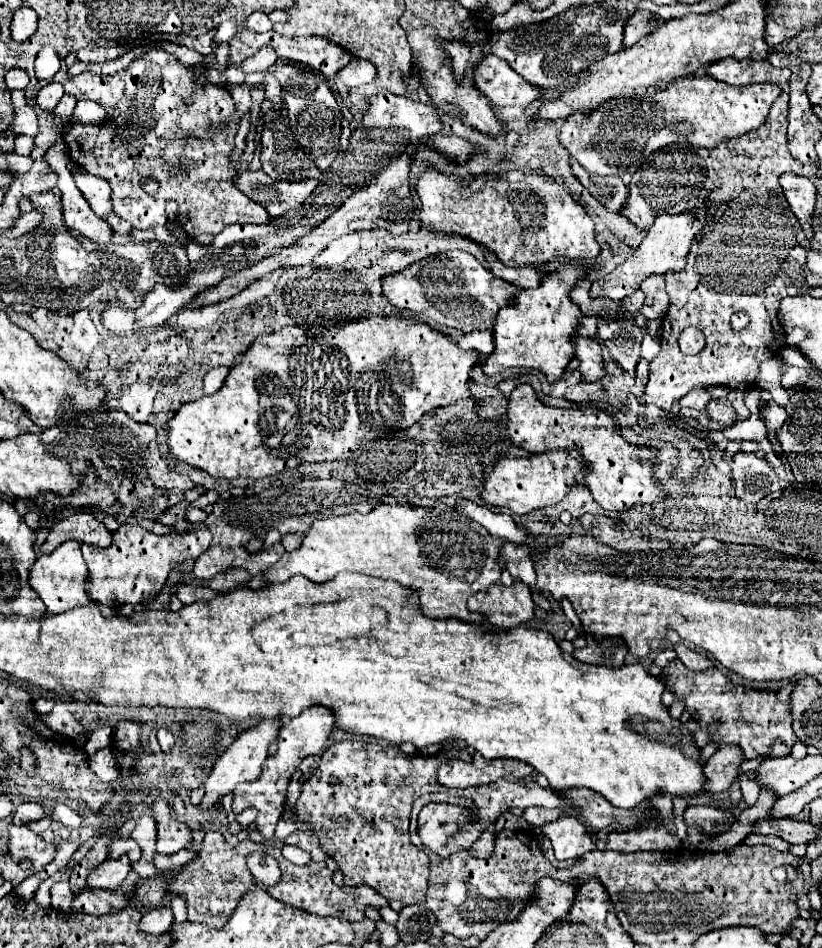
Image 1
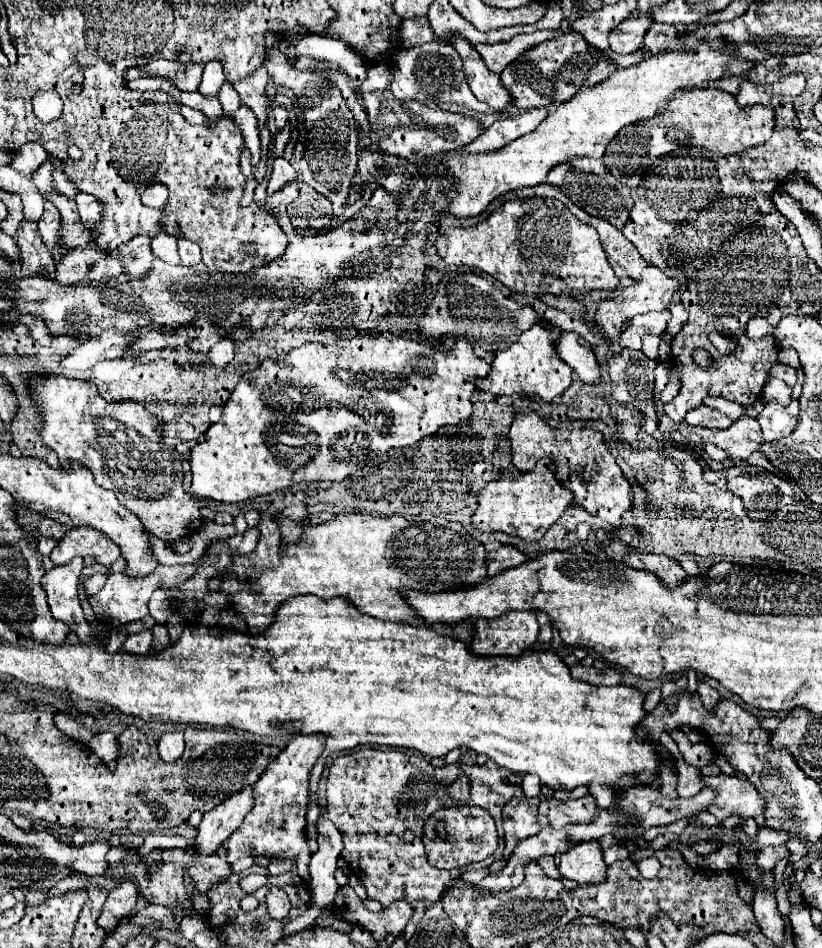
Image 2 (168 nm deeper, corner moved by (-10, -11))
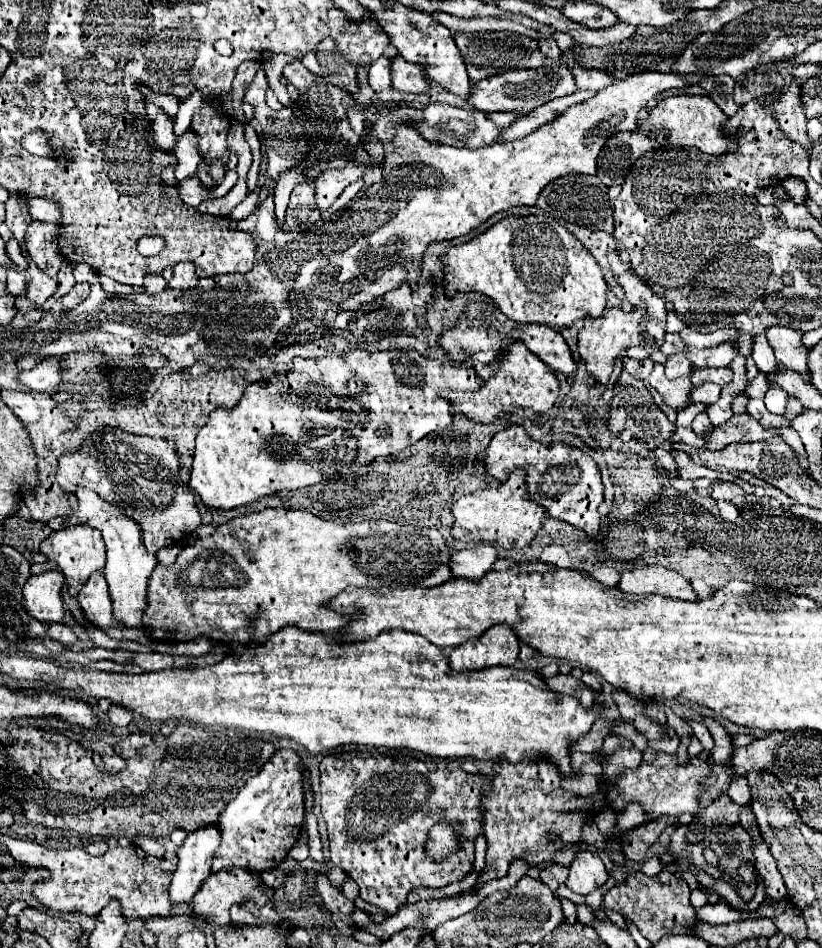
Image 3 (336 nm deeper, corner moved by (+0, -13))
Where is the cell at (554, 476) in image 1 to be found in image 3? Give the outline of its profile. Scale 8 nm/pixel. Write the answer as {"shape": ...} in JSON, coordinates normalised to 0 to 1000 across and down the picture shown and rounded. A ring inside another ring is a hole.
{"shape":[[[635,494],[625,496],[620,504],[608,513],[596,513],[562,523],[557,530],[552,530],[550,542],[552,568],[557,568],[560,572],[591,570],[616,580],[635,580],[637,576],[642,576],[659,557],[659,551],[664,549],[662,534],[655,534],[655,530],[650,530],[640,517],[640,496]]]}

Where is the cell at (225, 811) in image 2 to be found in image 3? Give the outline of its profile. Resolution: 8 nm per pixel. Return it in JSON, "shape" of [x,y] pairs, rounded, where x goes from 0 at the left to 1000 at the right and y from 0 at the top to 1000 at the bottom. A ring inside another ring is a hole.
{"shape":[[[263,869],[229,878],[224,890],[217,895],[217,916],[212,918],[207,932],[207,949],[212,954],[234,949],[243,932],[255,922],[255,909],[263,897],[265,897]]]}

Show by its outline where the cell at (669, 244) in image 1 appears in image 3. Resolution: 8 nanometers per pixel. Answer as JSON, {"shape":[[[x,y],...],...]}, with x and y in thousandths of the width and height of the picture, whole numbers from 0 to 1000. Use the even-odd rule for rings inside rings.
{"shape":[[[752,323],[737,325],[730,335],[718,335],[718,333],[710,335],[710,344],[708,344],[706,357],[703,357],[703,371],[706,371],[706,378],[713,382],[713,390],[730,405],[740,405],[747,380],[752,376],[757,376],[757,371],[762,367],[779,363],[788,335],[791,335],[791,331],[786,331],[786,327],[764,327],[762,329]]]}

